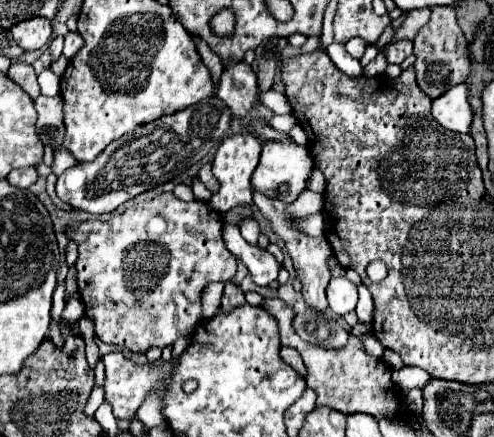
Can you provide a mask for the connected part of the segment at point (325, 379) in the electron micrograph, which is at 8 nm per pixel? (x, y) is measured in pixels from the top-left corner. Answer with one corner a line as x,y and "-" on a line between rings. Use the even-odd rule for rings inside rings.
263,300
263,310
267,310
279,326
279,338
283,346
295,348
307,368
305,382
309,388
317,392
317,406
329,406
333,410
339,410
343,414
353,412
365,412
379,418
399,418
405,420
409,416
409,408
403,404
403,398
399,392
391,386
391,368
383,362
383,358
375,358
363,350
363,344
357,336
349,336
349,342
343,348
323,348
317,344
303,342
297,338
295,330
291,328
293,322
293,310
283,300
-
401,398
401,400
399,400

